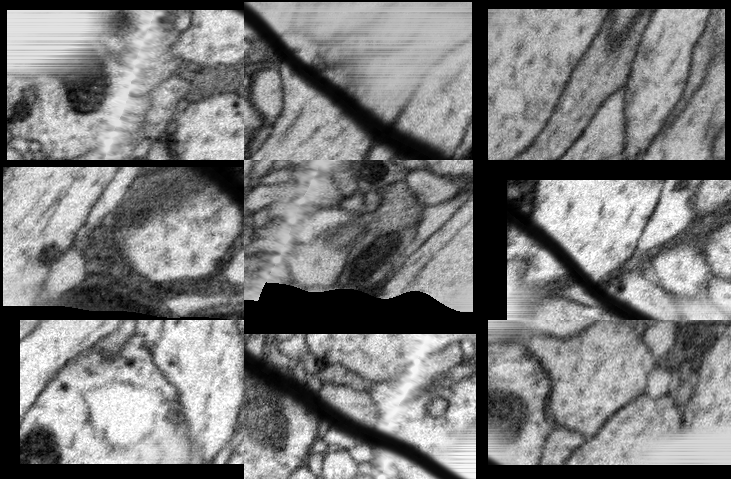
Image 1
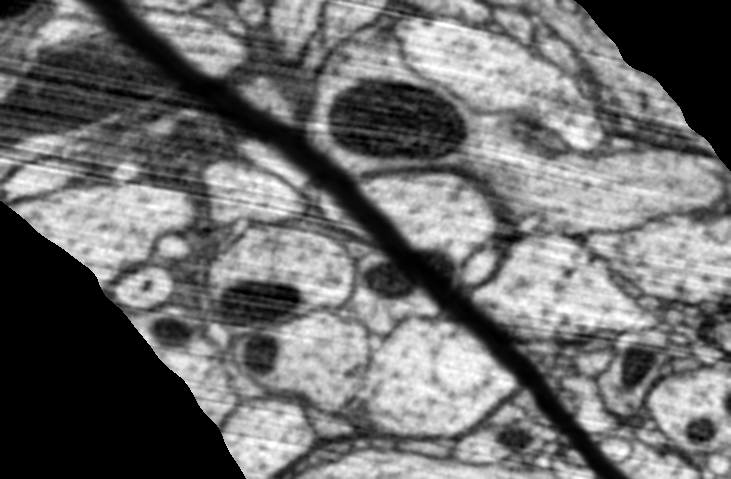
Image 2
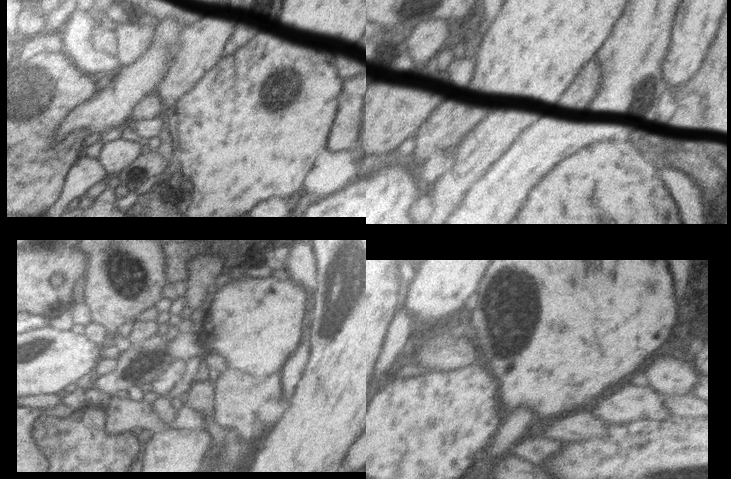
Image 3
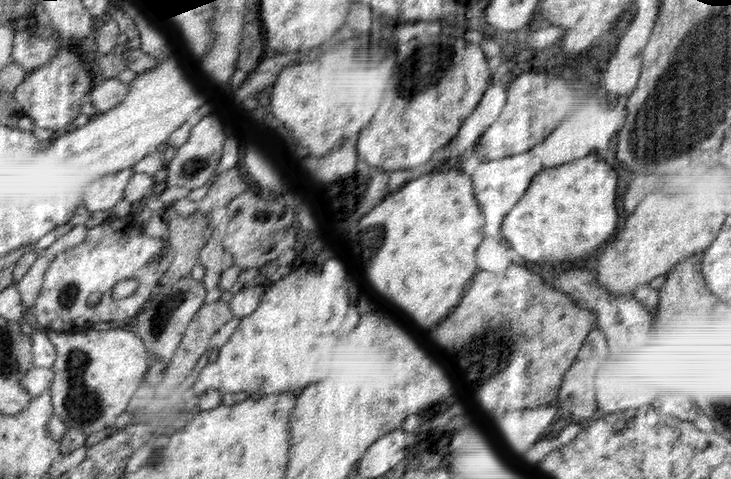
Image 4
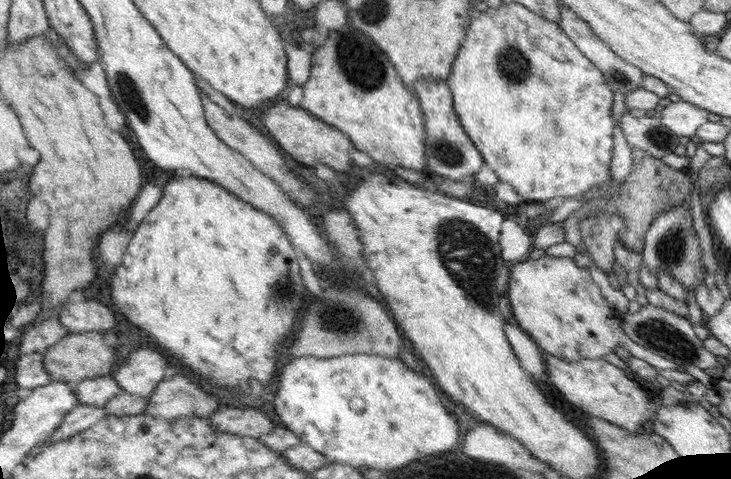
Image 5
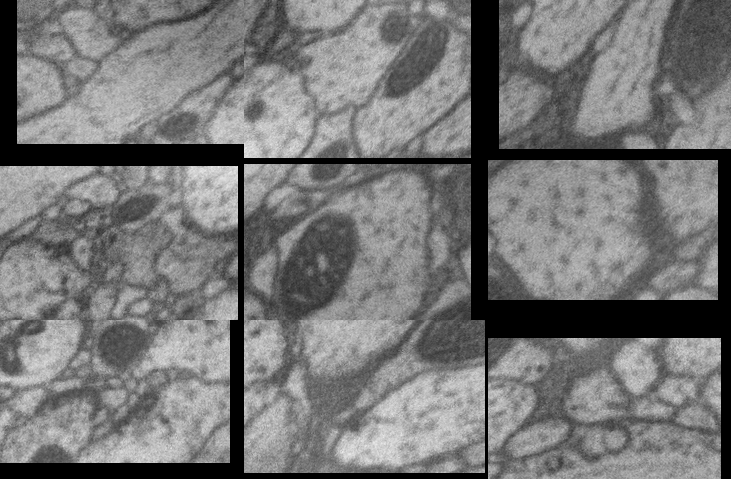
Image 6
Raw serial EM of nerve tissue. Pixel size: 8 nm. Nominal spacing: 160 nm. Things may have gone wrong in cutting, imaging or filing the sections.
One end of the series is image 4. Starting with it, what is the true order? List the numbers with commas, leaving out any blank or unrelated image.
4, 2, 6, 5, 3, 1

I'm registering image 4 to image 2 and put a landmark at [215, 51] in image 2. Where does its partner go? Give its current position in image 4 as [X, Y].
[654, 261]

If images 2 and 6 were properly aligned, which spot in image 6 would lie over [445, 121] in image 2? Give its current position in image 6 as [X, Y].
[438, 355]

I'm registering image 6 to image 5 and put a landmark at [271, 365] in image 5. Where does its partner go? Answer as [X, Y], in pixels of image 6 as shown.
[530, 382]

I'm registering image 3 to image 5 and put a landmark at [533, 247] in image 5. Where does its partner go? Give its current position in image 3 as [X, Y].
[283, 258]

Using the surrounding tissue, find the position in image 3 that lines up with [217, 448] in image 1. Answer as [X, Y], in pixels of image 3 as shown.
[696, 294]

